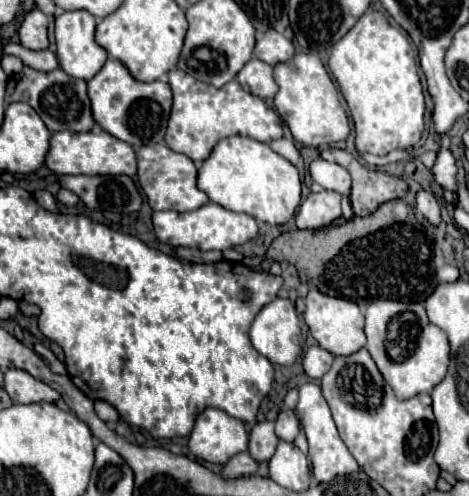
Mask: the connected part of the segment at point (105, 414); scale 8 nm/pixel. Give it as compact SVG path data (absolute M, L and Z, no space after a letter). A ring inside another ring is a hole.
M96 400L94 409L99 415L100 419L105 422L116 423L119 419L118 412L110 404L102 400Z

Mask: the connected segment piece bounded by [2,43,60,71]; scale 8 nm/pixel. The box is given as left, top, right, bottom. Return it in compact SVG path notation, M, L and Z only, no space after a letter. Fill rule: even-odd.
M6 43L2 45L2 51L4 55L16 55L22 59L24 65L36 69L36 71L54 71L58 69L58 57L50 51L50 49L44 49L44 51L30 51L22 45L16 45L16 43Z

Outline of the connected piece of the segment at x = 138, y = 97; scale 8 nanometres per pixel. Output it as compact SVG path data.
M108 59L104 67L88 81L88 95L96 123L116 139L126 141L132 147L164 141L166 123L172 109L172 91L166 81L138 81L124 63L118 59Z

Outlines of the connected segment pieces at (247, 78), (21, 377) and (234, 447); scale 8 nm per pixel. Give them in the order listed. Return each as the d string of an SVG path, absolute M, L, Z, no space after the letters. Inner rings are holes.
M252 57L244 69L236 75L238 83L248 89L252 95L260 97L260 99L272 99L276 93L278 93L278 85L274 81L274 75L272 75L272 65Z
M8 369L4 373L4 389L14 403L24 403L24 405L40 401L56 403L62 399L62 395L54 391L50 385L34 379L30 373L20 369Z
M206 409L196 417L188 449L202 461L224 465L228 459L248 449L248 433L244 423L228 413Z

